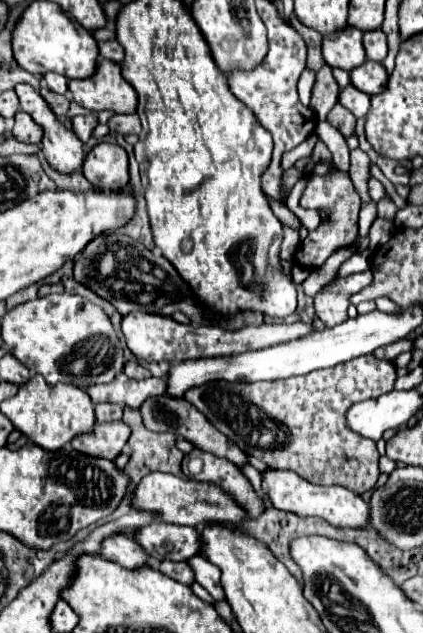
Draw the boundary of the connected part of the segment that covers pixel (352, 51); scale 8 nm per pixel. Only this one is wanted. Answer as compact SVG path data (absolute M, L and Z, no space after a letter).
M344 27L338 33L322 39L322 57L330 67L340 67L352 71L366 61L362 47L362 31L354 27Z

